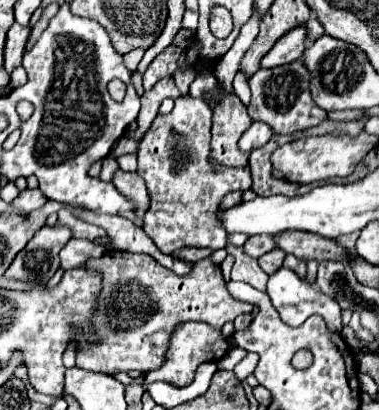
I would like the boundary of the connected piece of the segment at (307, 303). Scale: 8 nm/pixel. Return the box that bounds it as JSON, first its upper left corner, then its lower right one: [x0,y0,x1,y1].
[267,269,343,331]

